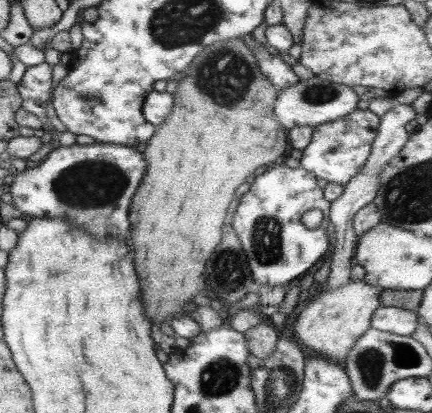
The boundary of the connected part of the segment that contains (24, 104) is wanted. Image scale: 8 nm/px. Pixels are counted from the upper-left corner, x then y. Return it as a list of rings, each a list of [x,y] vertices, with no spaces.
[[[46,62],[26,67],[20,81],[16,85],[20,95],[21,108],[39,119],[45,117],[48,93],[51,88],[52,67]]]

